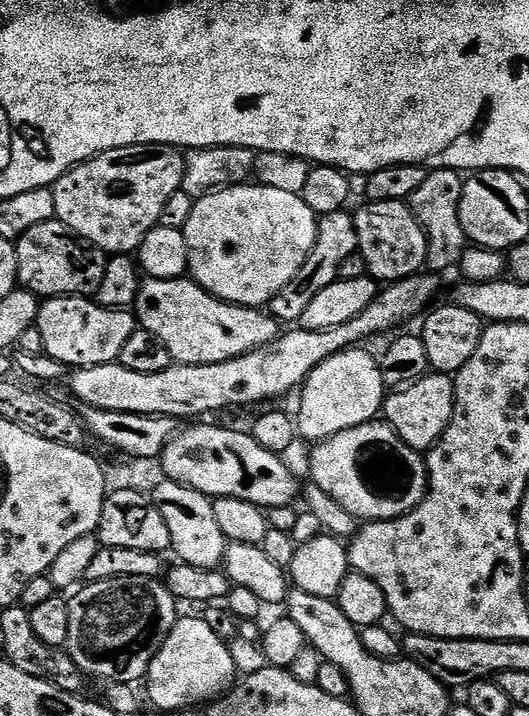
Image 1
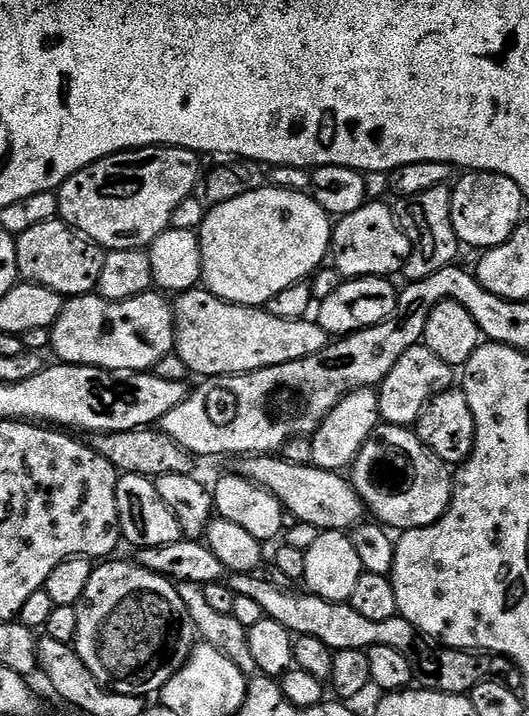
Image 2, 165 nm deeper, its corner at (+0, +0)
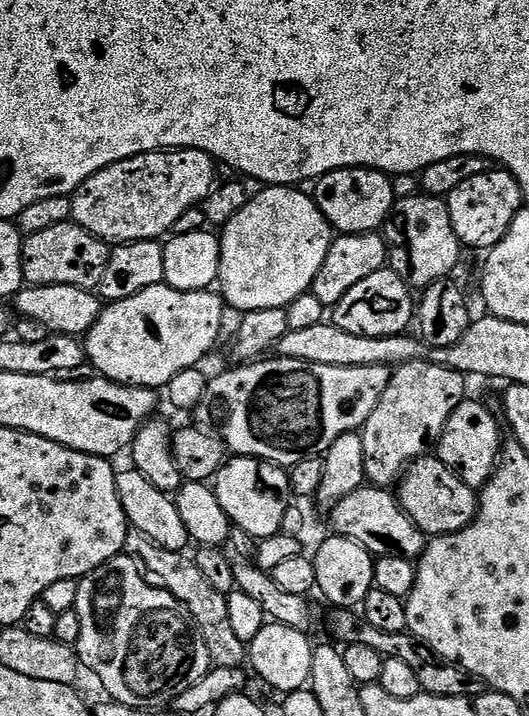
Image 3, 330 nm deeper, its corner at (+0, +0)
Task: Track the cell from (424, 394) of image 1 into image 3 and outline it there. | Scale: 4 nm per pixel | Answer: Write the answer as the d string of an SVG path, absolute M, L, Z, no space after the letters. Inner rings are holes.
M465 398L450 414L444 432L434 445L434 455L466 486L481 489L488 483L502 455L500 424L496 416L484 404Z

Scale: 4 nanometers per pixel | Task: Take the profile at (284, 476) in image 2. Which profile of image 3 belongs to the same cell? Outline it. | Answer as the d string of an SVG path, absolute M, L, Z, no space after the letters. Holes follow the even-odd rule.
M365 486L354 490L352 494L346 494L346 498L331 505L331 531L337 536L345 536L358 542L373 557L401 556L415 561L424 553L424 531L416 527L416 523L405 514L399 499L388 492L391 491L384 486Z

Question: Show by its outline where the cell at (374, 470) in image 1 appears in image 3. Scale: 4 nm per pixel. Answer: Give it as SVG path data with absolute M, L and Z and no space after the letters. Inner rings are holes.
M425 454L419 460L412 461L398 481L398 499L404 507L404 512L416 523L416 527L424 531L425 537L445 536L462 530L470 521L476 518L476 505L478 503L477 489L466 486L452 473L451 470L437 460L435 455Z

